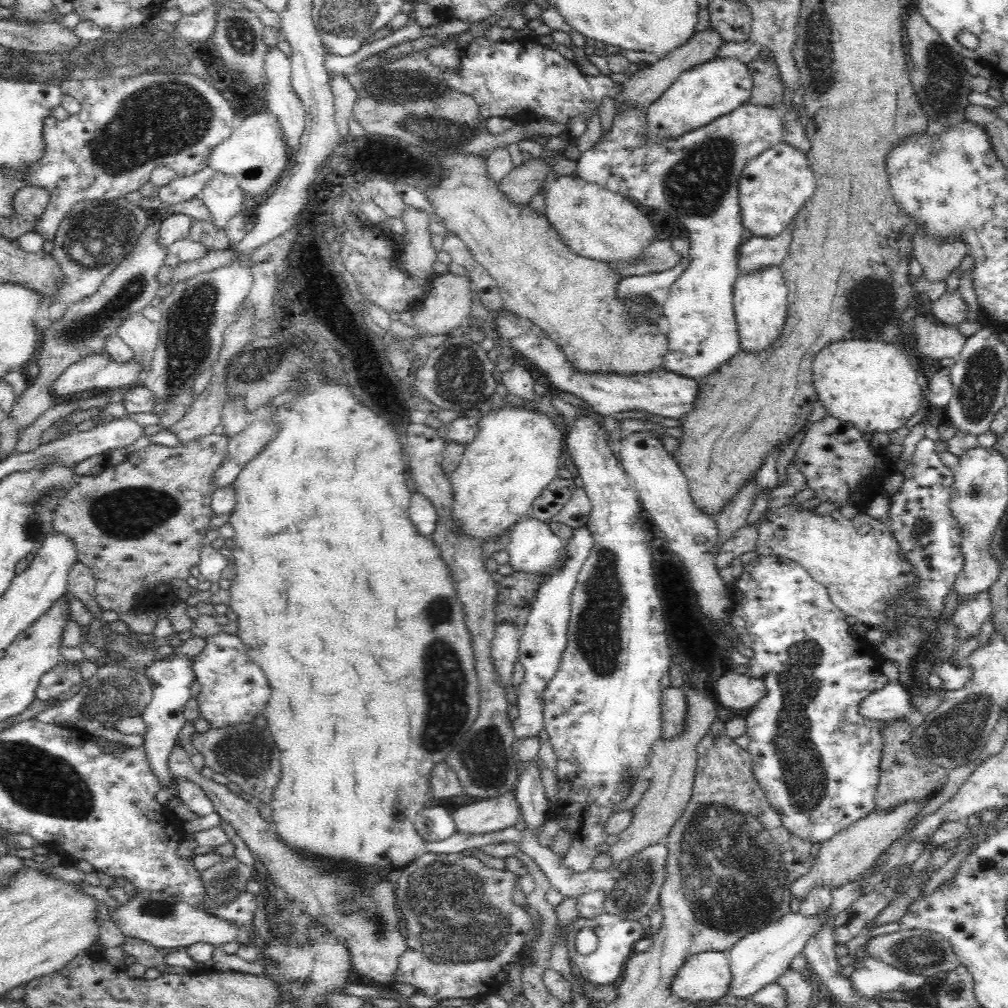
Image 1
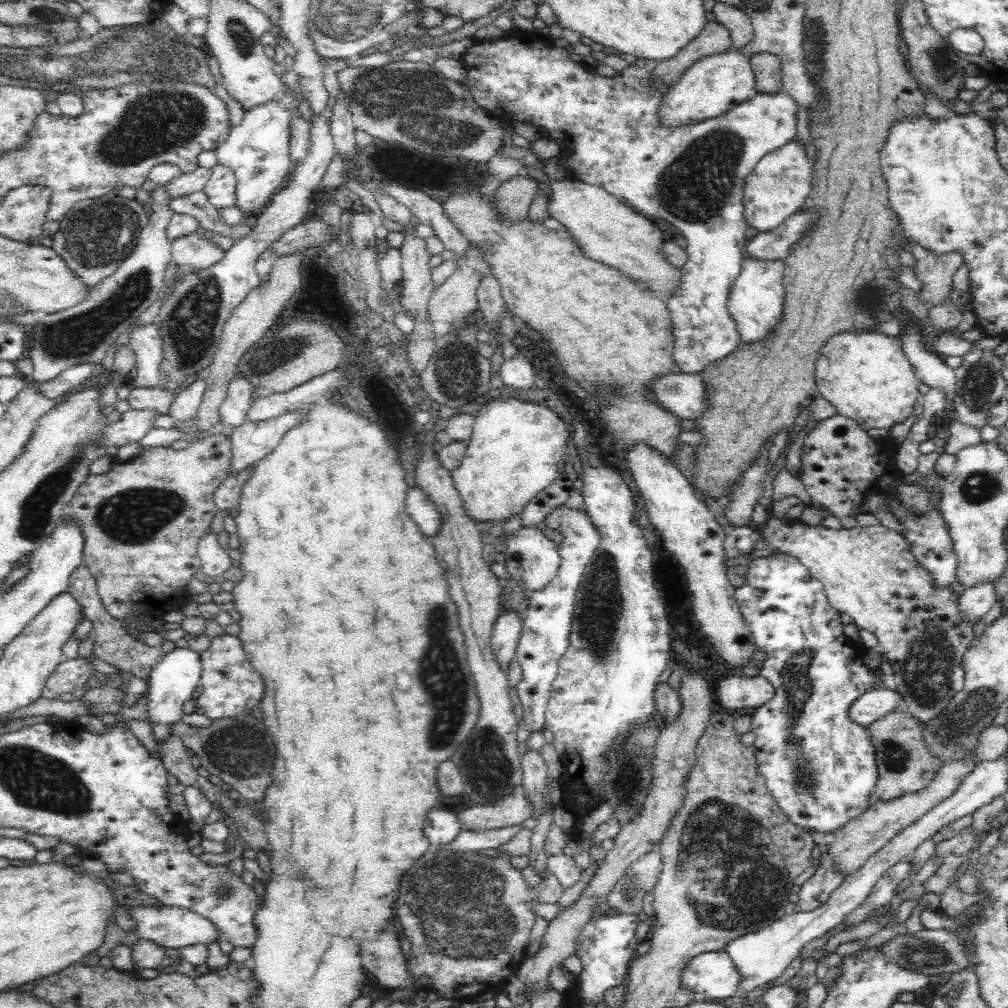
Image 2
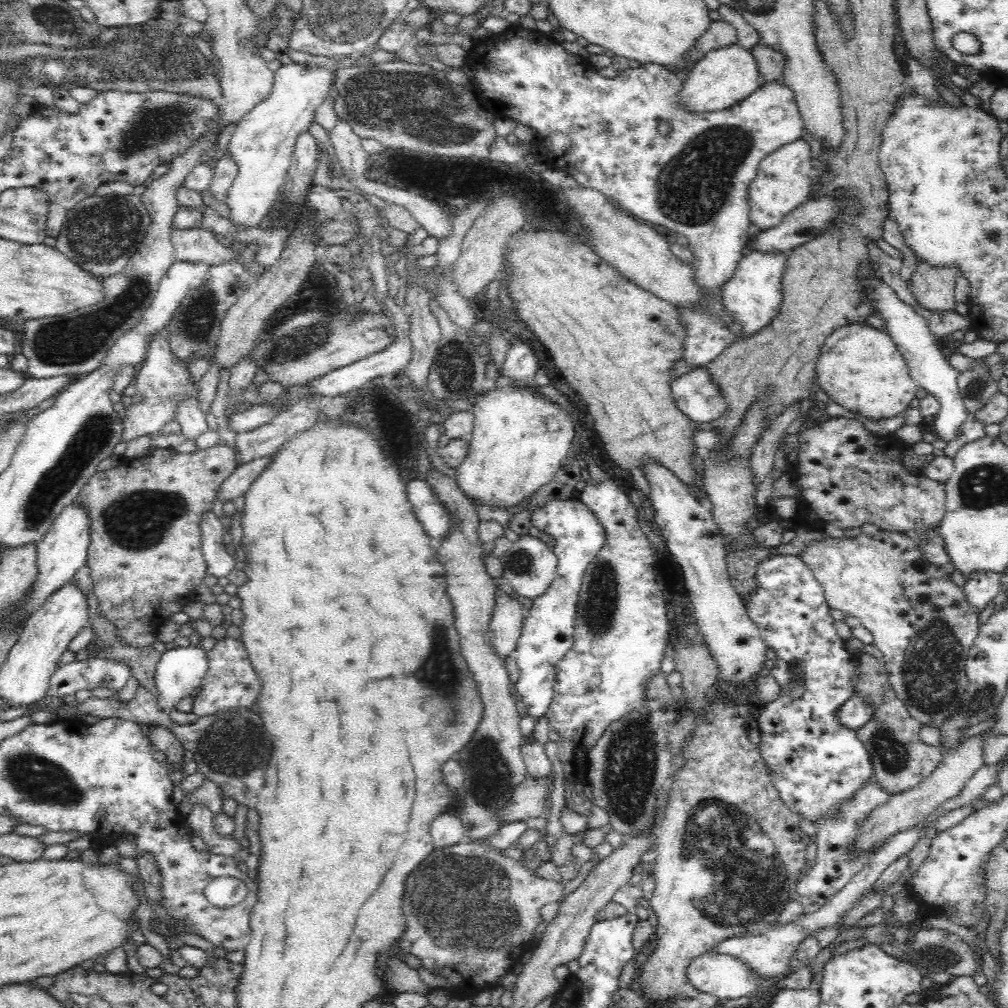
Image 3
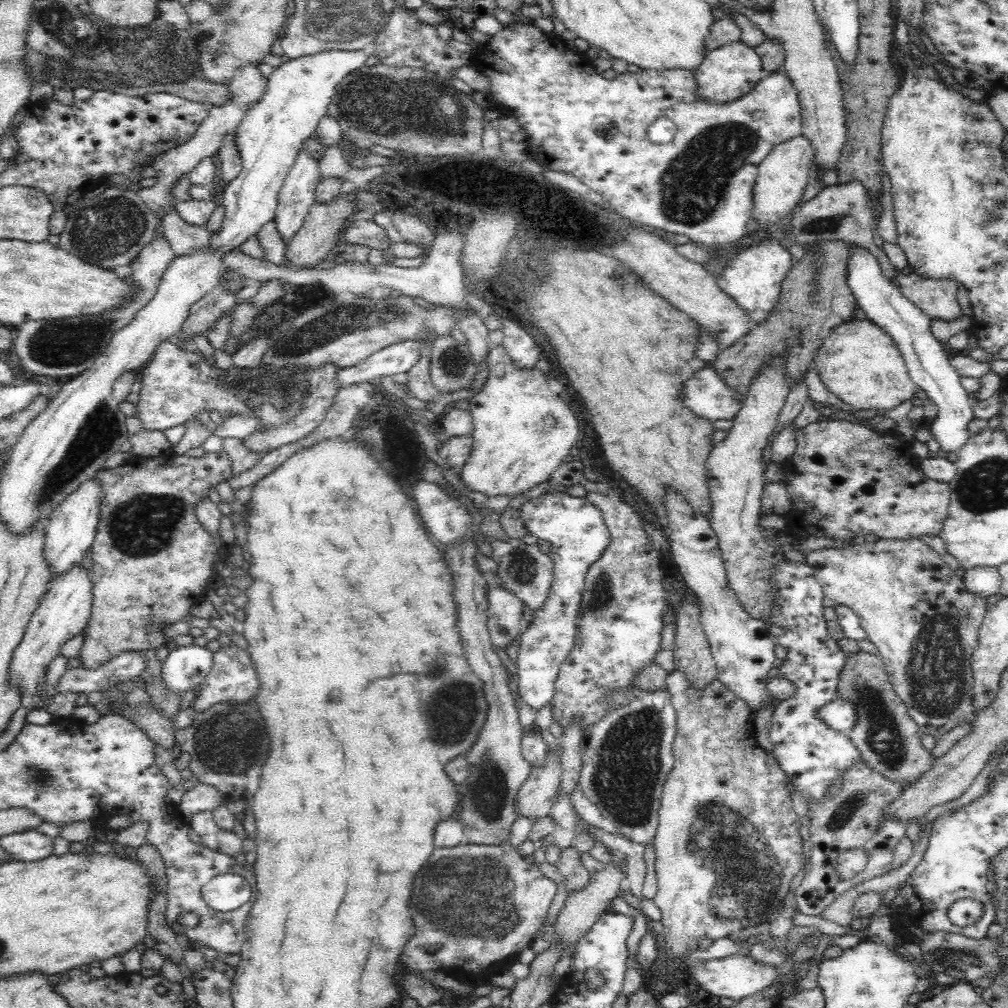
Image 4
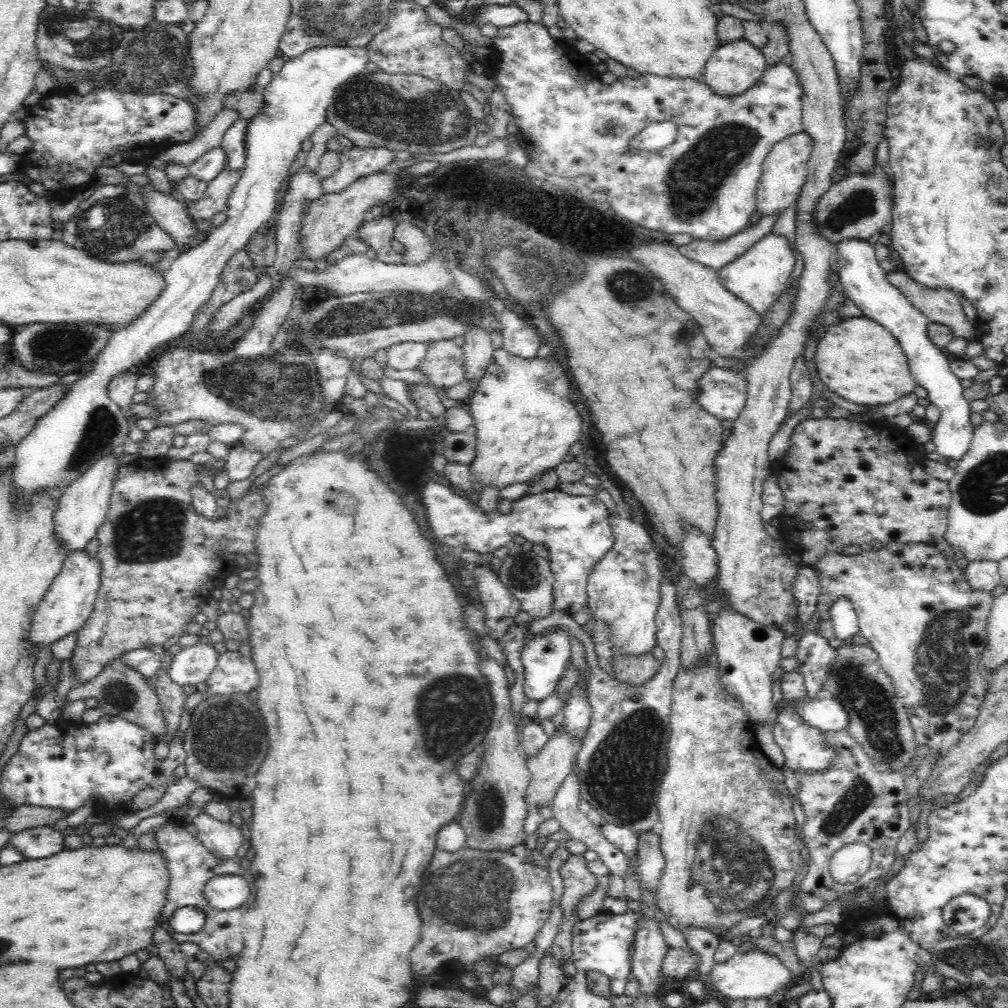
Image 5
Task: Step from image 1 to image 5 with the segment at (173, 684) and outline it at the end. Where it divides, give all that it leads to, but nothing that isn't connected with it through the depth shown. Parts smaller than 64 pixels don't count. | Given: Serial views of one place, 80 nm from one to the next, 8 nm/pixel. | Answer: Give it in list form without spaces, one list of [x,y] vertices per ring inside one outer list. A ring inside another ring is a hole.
[[[209,640],[198,641],[171,656],[167,673],[180,686],[206,683],[207,678],[210,678],[214,667],[217,665],[218,655],[219,653],[214,649],[214,643]]]

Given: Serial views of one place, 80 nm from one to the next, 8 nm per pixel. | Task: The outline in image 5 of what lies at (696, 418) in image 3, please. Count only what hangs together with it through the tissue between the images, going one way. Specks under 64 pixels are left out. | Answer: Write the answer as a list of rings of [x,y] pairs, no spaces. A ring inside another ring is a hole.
[[[711,367],[699,379],[697,404],[720,421],[736,420],[746,401],[744,376]]]

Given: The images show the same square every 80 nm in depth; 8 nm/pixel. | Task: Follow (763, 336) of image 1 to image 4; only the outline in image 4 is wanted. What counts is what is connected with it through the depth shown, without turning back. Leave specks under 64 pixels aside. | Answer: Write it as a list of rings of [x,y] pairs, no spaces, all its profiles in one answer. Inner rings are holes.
[[[767,237],[758,244],[736,252],[722,270],[721,276],[717,277],[717,285],[756,325],[765,321],[778,303],[782,281],[791,266],[792,257],[786,246]]]

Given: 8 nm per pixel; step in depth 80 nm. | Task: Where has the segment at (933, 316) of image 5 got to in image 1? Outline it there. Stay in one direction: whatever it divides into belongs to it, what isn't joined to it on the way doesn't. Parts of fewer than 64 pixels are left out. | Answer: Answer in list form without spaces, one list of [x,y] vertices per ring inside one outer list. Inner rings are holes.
[[[922,231],[914,233],[912,249],[921,266],[920,276],[935,284],[945,282],[968,251],[962,241],[934,241]]]

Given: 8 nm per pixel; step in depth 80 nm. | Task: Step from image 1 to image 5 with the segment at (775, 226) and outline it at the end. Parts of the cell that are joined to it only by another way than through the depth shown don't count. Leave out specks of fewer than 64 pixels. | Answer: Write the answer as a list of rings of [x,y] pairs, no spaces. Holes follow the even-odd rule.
[[[798,132],[775,144],[762,163],[761,177],[757,186],[757,209],[760,214],[778,214],[798,198],[806,180],[812,140],[806,132]]]

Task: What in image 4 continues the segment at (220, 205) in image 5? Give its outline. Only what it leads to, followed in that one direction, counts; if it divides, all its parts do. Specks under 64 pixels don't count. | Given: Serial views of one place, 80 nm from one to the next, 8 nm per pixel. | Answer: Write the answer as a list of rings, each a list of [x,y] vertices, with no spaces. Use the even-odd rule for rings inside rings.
[[[217,181],[210,200],[177,200],[174,205],[180,218],[182,218],[186,224],[205,226],[208,220],[210,220],[212,212],[214,212],[220,205],[220,202],[222,202],[223,190],[226,186],[228,186],[228,182],[224,185],[221,181]]]

